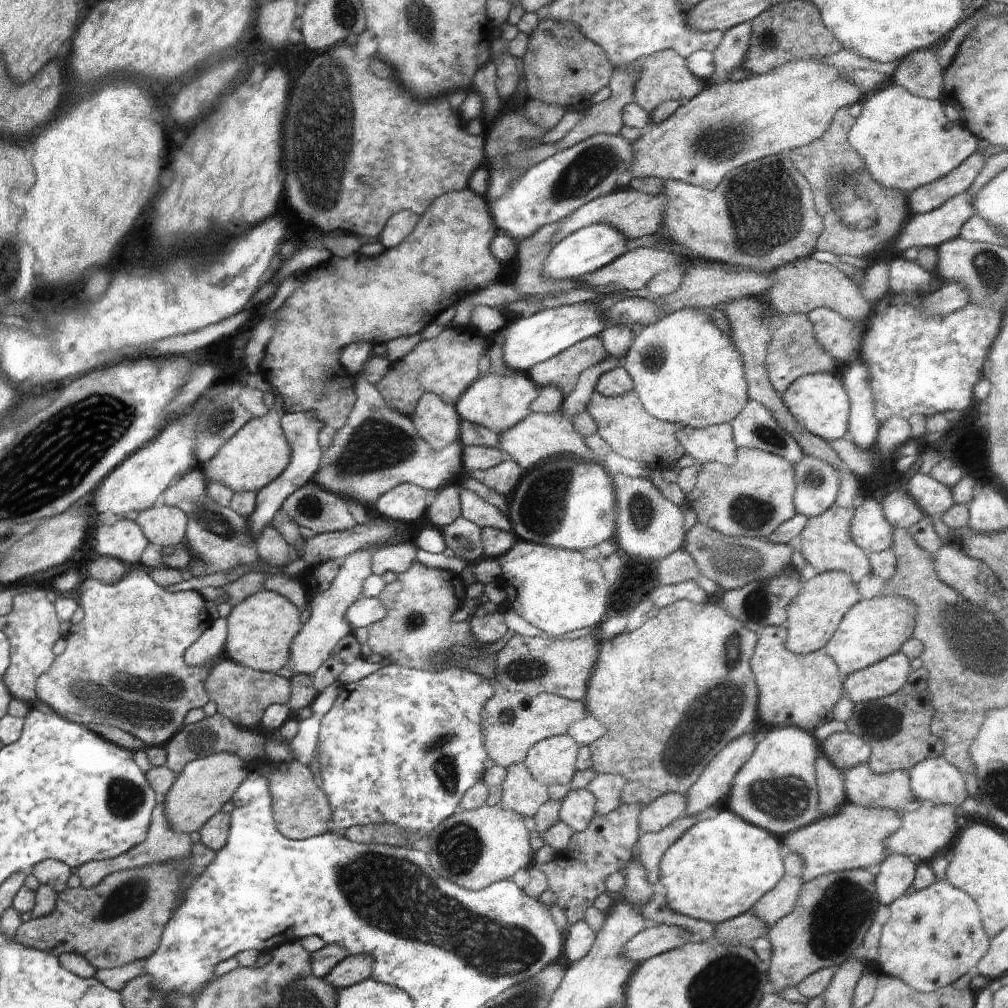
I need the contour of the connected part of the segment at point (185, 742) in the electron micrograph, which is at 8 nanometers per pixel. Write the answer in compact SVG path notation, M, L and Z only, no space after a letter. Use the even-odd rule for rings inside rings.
M222 713L206 717L201 721L184 725L164 747L167 752L165 766L170 767L172 772L179 775L182 769L190 761L207 757L217 752L231 752L241 756L248 765L256 762L264 762L267 759L265 744L266 738L260 730L243 729L236 726L229 718L222 716Z

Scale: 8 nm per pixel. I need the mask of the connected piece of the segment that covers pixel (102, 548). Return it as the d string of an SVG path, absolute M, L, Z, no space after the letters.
M124 519L105 525L96 532L96 552L102 557L121 560L126 566L140 562L147 535L137 522Z

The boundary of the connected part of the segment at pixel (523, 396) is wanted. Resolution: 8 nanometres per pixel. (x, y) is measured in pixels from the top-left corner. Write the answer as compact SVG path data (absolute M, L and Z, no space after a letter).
M490 372L480 378L464 392L455 407L460 416L472 424L482 425L495 433L510 430L516 423L522 422L530 414L530 402L538 398L536 384L522 374L495 374Z

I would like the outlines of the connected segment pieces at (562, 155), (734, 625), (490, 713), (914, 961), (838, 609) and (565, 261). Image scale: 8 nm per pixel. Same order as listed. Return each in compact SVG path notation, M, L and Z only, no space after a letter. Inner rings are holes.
M594 135L576 143L574 147L568 147L558 151L548 159L537 163L528 169L514 185L510 186L504 196L492 201L492 216L495 217L497 227L501 232L510 235L519 244L521 240L528 239L550 223L558 223L574 211L578 211L583 204L607 195L624 183L629 168L635 159L633 144L622 135Z
M712 596L706 602L698 604L688 599L680 599L671 605L662 607L658 614L652 618L648 618L648 622L644 622L638 630L634 632L624 632L612 640L602 642L600 646L600 664L596 664L596 672L592 674L592 684L588 686L588 712L592 714L592 718L596 718L598 722L602 722L608 732L590 744L590 752L592 752L592 769L595 772L622 772L627 777L626 787L623 788L624 804L640 803L642 806L650 804L654 799L658 799L660 795L668 793L686 794L690 790L692 784L699 779L707 768L707 764L727 746L728 743L734 742L736 736L740 736L742 732L746 734L748 730L752 730L752 722L756 718L756 700L758 700L758 692L756 692L756 684L754 684L754 676L750 670L750 656L755 652L754 646L758 642L758 634L749 629L744 621L738 620L732 613L729 613L725 606L718 601L720 598Z
M500 688L487 702L484 711L485 731L488 731L487 749L496 765L505 769L516 763L523 763L527 752L541 740L566 735L571 724L582 720L586 714L582 702L574 702L558 695L540 694L536 698L526 698L524 694Z
M937 880L928 888L914 891L913 894L904 894L900 898L897 898L891 905L888 905L888 908L890 909L891 914L886 924L884 924L881 928L881 935L879 938L879 953L876 960L880 963L880 966L882 966L883 974L902 980L902 982L905 982L914 990L923 993L931 993L939 988L951 985L952 982L956 982L958 978L964 976L966 972L976 968L978 962L980 962L980 959L988 952L988 949L990 948L991 939L987 935L987 932L984 932L980 909L978 908L976 901L967 892L952 886L947 880Z
M842 571L818 573L803 584L800 592L792 599L787 608L786 648L796 654L808 654L822 648L836 628L844 614L860 600L860 592L852 577Z
M608 223L589 224L554 244L544 261L543 271L547 277L556 280L582 279L587 274L622 256L627 251L628 243L629 238L614 225L610 226Z

